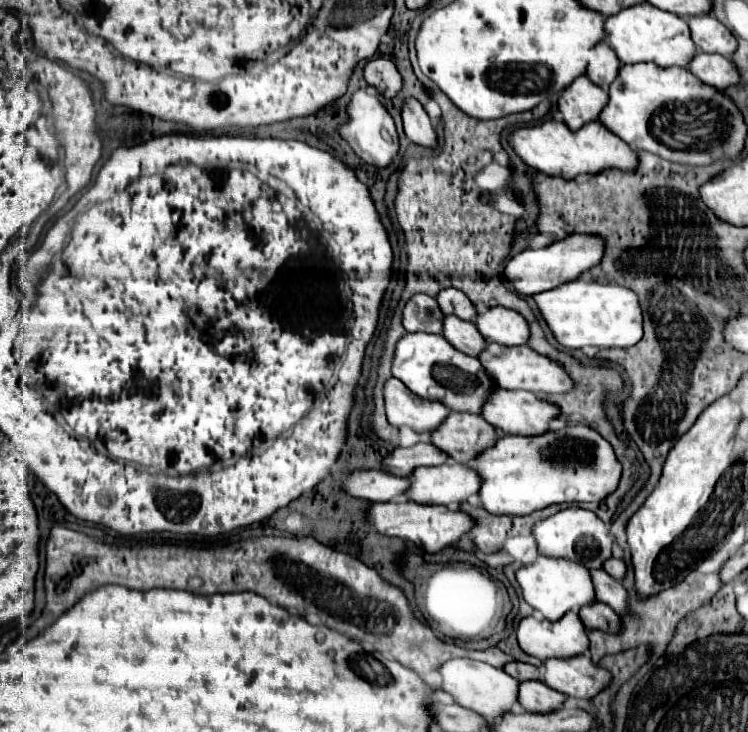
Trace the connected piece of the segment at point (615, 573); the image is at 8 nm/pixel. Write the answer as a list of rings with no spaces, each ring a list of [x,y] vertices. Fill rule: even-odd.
[[[610,556],[608,560],[604,560],[604,566],[602,566],[612,578],[616,578],[616,580],[622,580],[624,578],[624,574],[626,574],[626,564],[620,560],[620,558],[614,558],[614,556]]]

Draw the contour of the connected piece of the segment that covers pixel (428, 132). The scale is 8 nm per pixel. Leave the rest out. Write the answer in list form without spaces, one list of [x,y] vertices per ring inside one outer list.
[[[408,98],[402,104],[402,120],[406,136],[420,146],[436,146],[436,132],[430,122],[430,116],[416,98]]]

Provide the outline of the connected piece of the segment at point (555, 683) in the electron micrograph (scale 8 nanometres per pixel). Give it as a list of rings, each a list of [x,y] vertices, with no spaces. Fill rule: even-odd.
[[[578,654],[572,658],[548,658],[544,660],[546,678],[544,682],[572,698],[588,700],[596,696],[608,682],[610,674],[590,662],[590,658]]]

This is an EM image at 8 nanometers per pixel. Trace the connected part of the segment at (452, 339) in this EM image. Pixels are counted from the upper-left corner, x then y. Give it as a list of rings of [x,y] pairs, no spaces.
[[[446,316],[444,324],[442,324],[442,336],[460,352],[468,354],[468,356],[476,356],[484,346],[484,338],[480,336],[480,332],[476,330],[476,326],[472,322],[460,320],[456,316]]]

